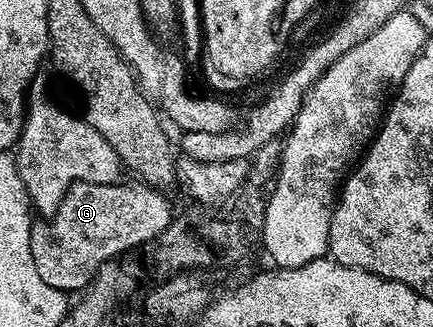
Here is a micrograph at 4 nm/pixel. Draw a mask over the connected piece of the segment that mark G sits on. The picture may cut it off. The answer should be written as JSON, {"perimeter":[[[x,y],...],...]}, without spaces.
{"perimeter":[[[127,180],[110,184],[90,184],[75,182],[68,189],[68,195],[62,204],[47,220],[40,220],[33,225],[30,236],[30,252],[34,256],[34,268],[38,268],[38,276],[50,284],[50,288],[58,288],[65,292],[83,291],[96,276],[96,271],[106,262],[119,259],[119,254],[127,250],[143,247],[153,242],[158,235],[172,223],[174,209],[164,199],[161,191],[139,181]]]}

